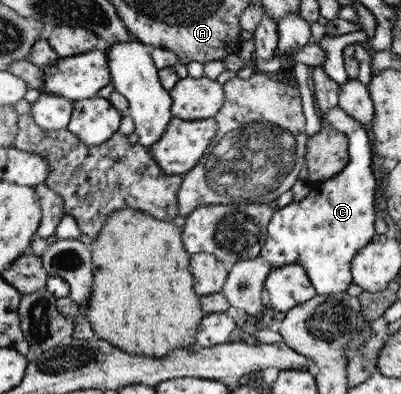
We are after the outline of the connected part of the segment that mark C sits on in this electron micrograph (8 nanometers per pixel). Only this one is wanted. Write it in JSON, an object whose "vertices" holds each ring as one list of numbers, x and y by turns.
{"vertices":[[339,105,329,109,325,118,330,128,340,131,347,137,349,163,334,178,312,184,312,192,301,202,293,201,283,208,276,208,269,221,267,238,262,246,260,256,269,260,271,270,289,264,297,264,303,267,309,275,309,280,315,287,317,294,339,294,339,292,346,292,349,284,353,283,351,264,355,254,371,241,371,237,375,236,375,208,373,202,375,202,377,180,375,180,375,174,373,174,373,168,371,167,373,152,369,131,365,130,351,116,348,116]]}

